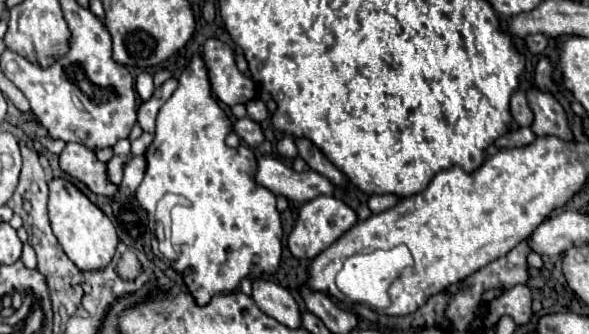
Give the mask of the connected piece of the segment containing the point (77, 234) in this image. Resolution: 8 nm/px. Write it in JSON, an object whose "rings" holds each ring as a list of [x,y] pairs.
{"rings":[[[52,177],[48,181],[48,215],[52,223],[52,231],[62,245],[64,253],[84,271],[88,269],[102,269],[112,259],[118,235],[110,219],[72,183],[62,177]]]}

